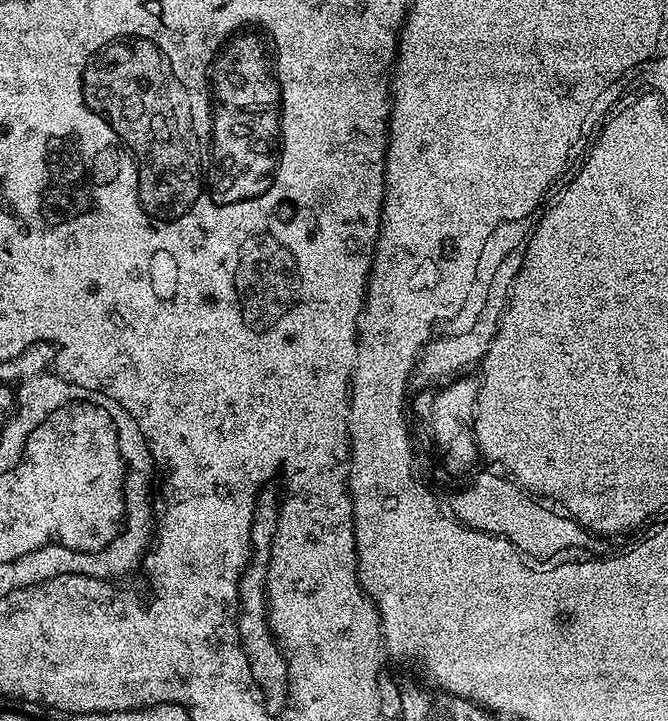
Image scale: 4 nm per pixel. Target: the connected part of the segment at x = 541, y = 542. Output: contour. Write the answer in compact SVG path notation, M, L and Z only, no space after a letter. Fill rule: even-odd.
M492 472L476 474L472 481L460 489L459 495L451 498L448 505L451 515L461 519L466 518L468 522L488 530L506 532L522 548L526 548L530 554L536 554L536 556L548 556L560 550L562 546L576 544L576 522L571 516L561 514L549 507L547 503L533 498L507 475Z

